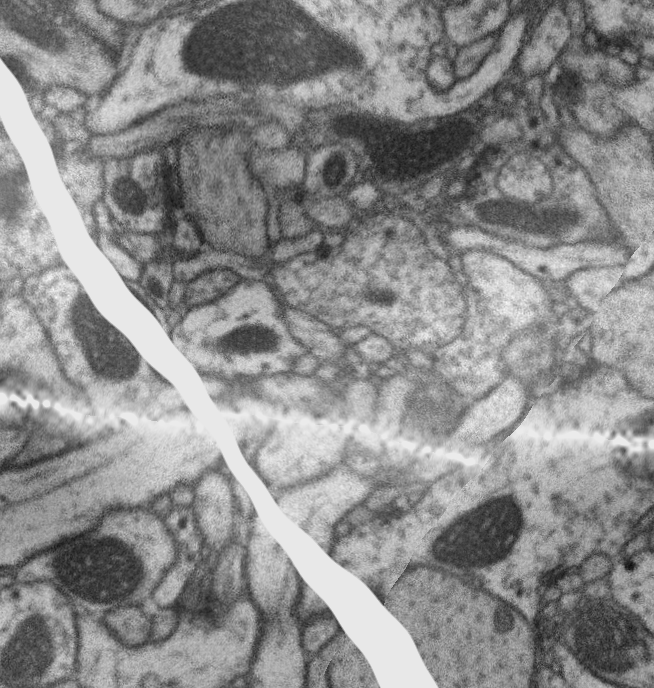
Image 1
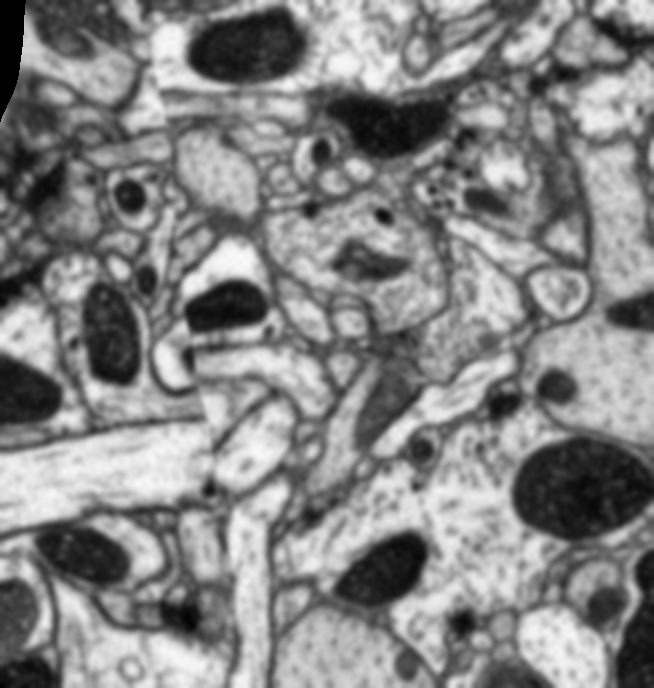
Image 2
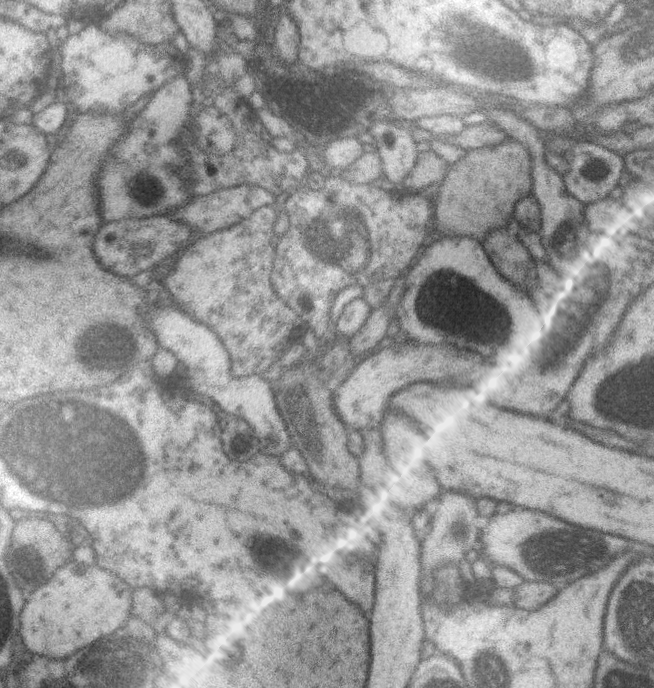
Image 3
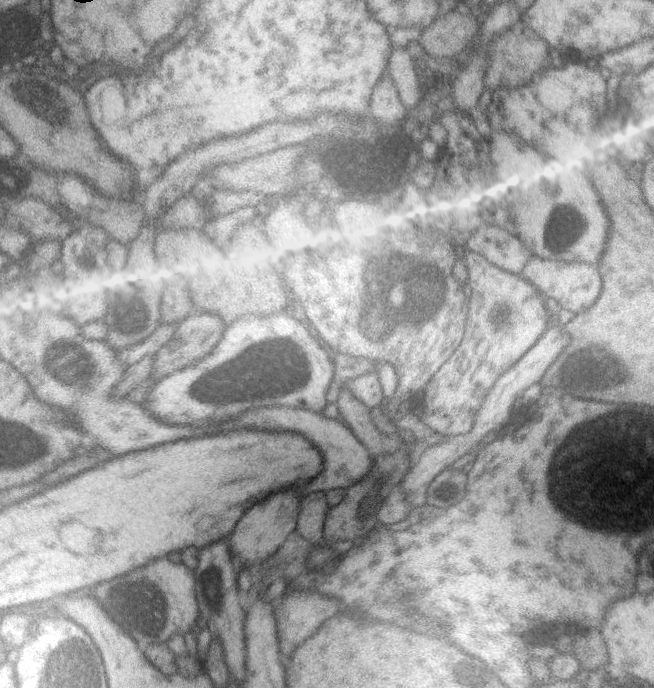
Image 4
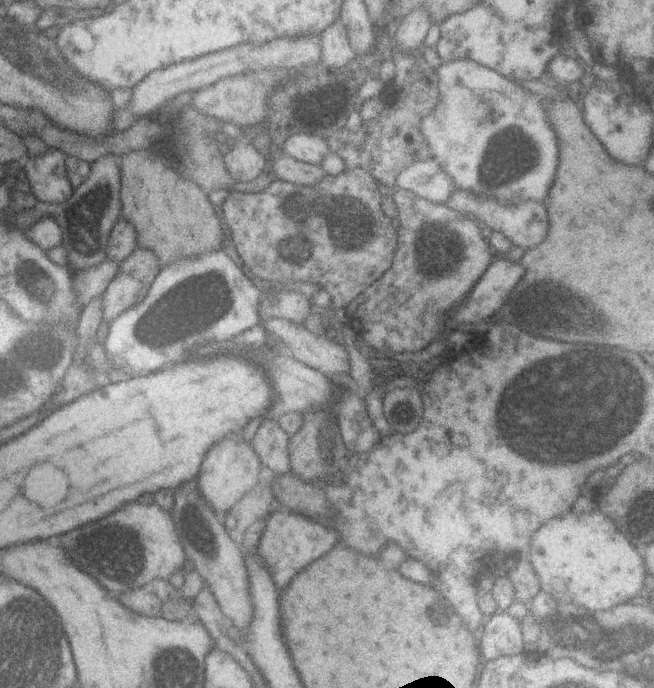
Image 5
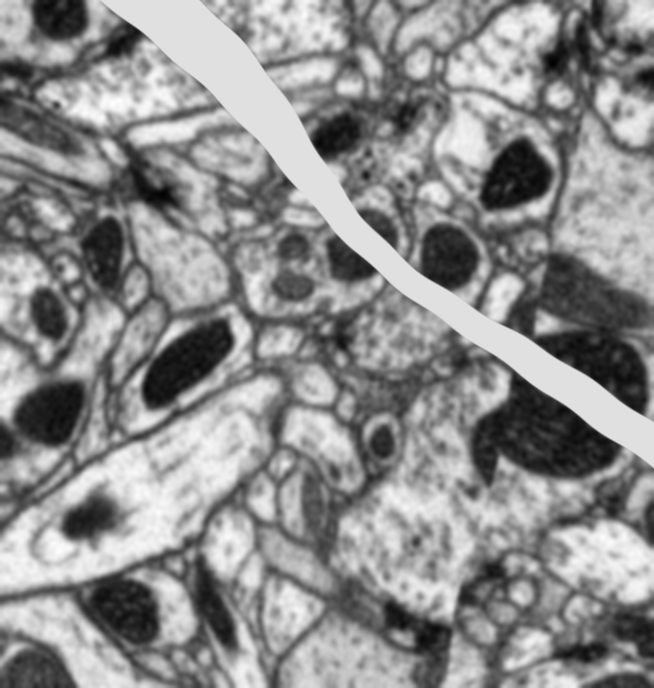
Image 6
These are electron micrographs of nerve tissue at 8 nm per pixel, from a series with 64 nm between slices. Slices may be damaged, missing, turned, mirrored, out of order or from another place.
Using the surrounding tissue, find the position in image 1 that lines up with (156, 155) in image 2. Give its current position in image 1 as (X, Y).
(151, 144)

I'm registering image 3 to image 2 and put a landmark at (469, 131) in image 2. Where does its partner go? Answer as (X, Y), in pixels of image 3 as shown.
(238, 101)

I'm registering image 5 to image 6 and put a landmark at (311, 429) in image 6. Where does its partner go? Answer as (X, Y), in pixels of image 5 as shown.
(327, 395)

